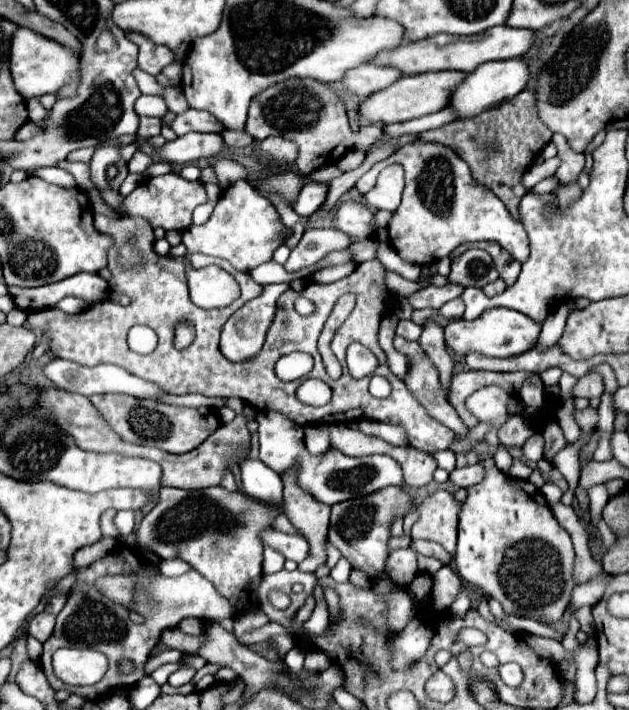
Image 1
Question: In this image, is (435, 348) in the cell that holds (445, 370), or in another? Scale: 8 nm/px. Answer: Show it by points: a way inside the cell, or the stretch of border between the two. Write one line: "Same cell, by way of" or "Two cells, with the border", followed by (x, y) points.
Same cell, by way of (437, 360)

